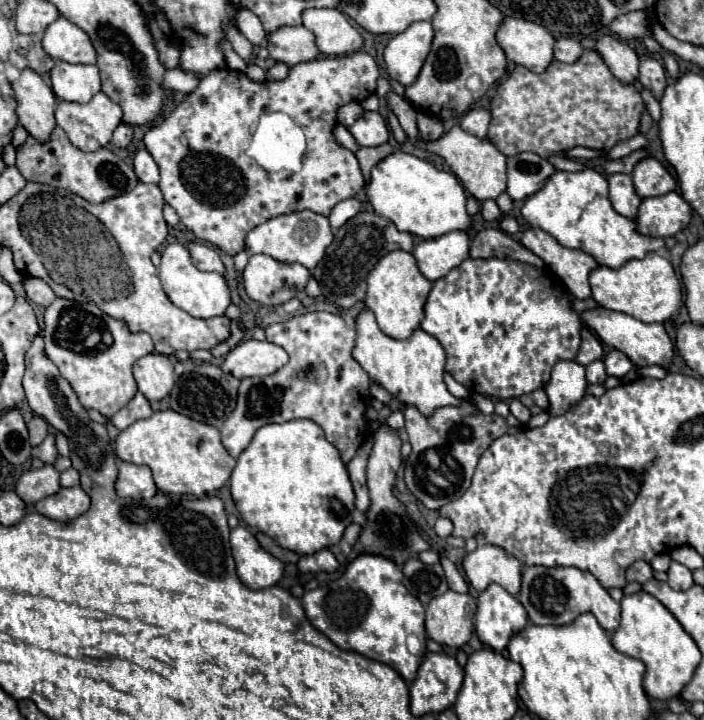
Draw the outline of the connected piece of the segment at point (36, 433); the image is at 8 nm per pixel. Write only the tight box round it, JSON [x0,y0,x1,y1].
[28,416,48,446]

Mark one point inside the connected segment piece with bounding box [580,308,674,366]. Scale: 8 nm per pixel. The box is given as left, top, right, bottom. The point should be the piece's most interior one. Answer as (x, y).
(645, 344)

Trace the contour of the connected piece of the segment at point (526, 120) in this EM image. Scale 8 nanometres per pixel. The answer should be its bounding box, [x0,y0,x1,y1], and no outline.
[490,50,644,158]

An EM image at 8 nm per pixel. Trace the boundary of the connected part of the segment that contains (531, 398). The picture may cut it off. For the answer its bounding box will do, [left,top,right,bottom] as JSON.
[520,390,548,410]

